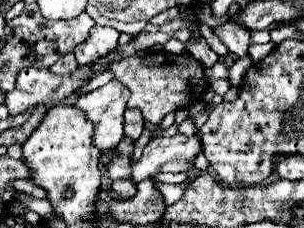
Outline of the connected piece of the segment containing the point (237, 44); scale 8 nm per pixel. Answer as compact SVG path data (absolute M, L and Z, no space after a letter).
M224 23L224 25L216 27L214 31L220 37L220 41L230 49L230 53L234 53L238 57L248 55L248 47L250 47L250 33L248 33L248 29L240 27L240 25Z

